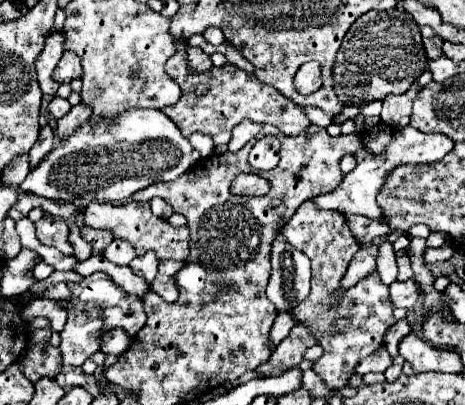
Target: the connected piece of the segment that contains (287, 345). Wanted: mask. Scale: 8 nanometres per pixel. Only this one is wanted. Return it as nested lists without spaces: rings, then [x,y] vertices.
[[[296,324],[290,332],[290,336],[286,336],[286,340],[282,340],[282,344],[278,344],[278,348],[272,350],[272,356],[266,364],[262,364],[262,368],[256,368],[254,372],[260,376],[280,376],[284,374],[288,368],[298,366],[304,360],[304,352],[308,346],[314,346],[316,340],[310,334],[310,330],[302,324]]]

